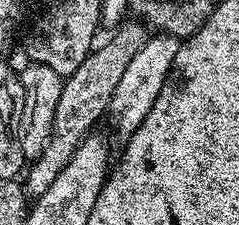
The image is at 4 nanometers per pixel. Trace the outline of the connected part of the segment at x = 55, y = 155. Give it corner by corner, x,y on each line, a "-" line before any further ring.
133,21
123,24
121,29
115,30
114,35
106,44
95,46
85,61
76,69
76,73
65,76
60,93
60,102
56,105
56,117
52,117
52,133
50,140
44,145
40,157
36,157
25,168
24,190
27,196
37,197
60,177
60,169
72,161
72,153
85,141
86,136
95,130
94,127
109,112
112,93
116,93
116,84
128,69
128,61
144,49
148,38
148,31
141,22

